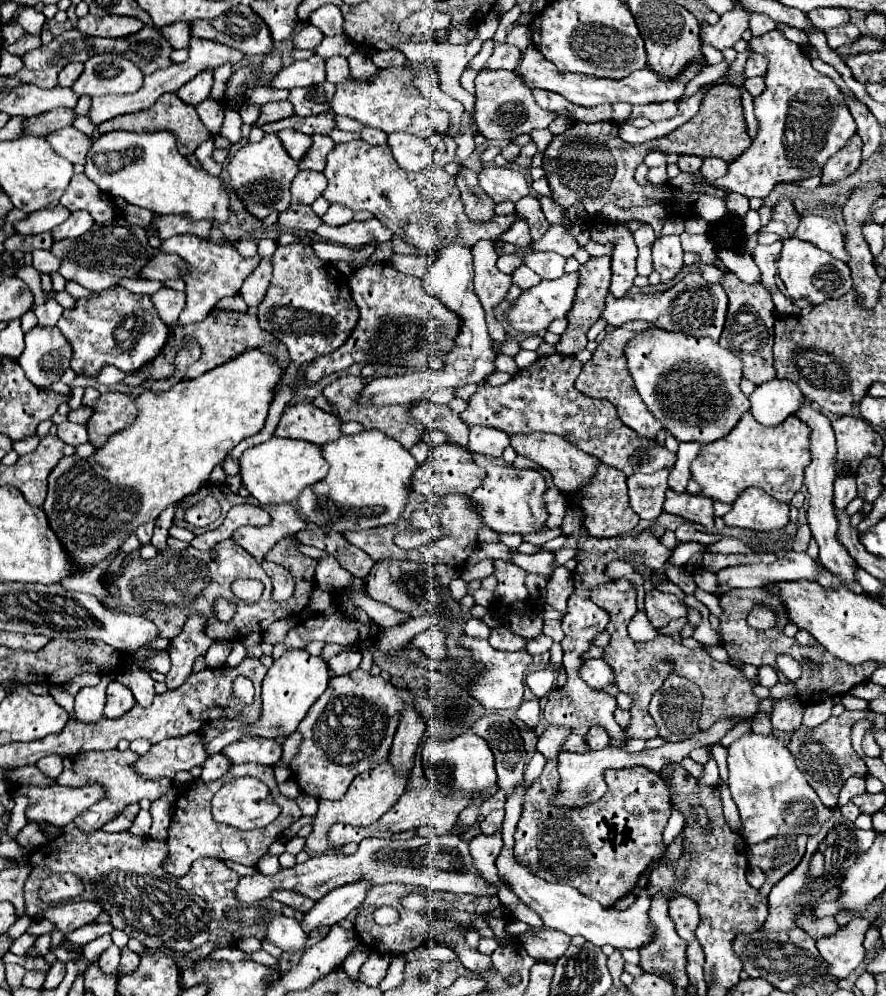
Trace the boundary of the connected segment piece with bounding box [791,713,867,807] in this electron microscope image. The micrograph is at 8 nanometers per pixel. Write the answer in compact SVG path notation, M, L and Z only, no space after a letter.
M843 713L839 717L829 717L825 723L809 731L807 727L799 727L791 737L791 753L797 759L797 767L803 771L825 807L837 805L839 791L849 777L867 775L865 761L851 749L851 721L851 713Z

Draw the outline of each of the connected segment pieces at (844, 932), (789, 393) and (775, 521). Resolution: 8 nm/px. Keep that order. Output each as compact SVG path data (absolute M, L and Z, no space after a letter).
M853 917L847 927L839 927L831 937L819 939L817 949L827 963L827 973L835 979L845 979L865 959L863 939L869 921L865 917Z
M773 379L769 383L759 385L751 399L751 413L753 417L767 427L783 423L789 415L795 415L805 401L803 391L797 383L787 379Z
M751 487L735 499L733 509L723 519L729 527L775 533L789 523L789 503L781 503L763 489Z

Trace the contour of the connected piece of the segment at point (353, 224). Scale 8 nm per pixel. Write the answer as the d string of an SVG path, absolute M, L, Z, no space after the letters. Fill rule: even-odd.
M367 219L367 221L349 221L341 227L329 227L321 223L321 227L315 231L321 239L327 239L337 245L345 245L349 249L365 247L371 243L387 243L391 241L393 233L379 223L379 219Z

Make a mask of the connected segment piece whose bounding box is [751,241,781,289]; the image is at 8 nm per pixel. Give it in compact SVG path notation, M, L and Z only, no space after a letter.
M781 241L773 243L773 245L755 245L751 249L751 257L755 261L755 265L761 269L763 275L763 283L773 289L775 287L775 273L777 273L777 257L781 253Z

